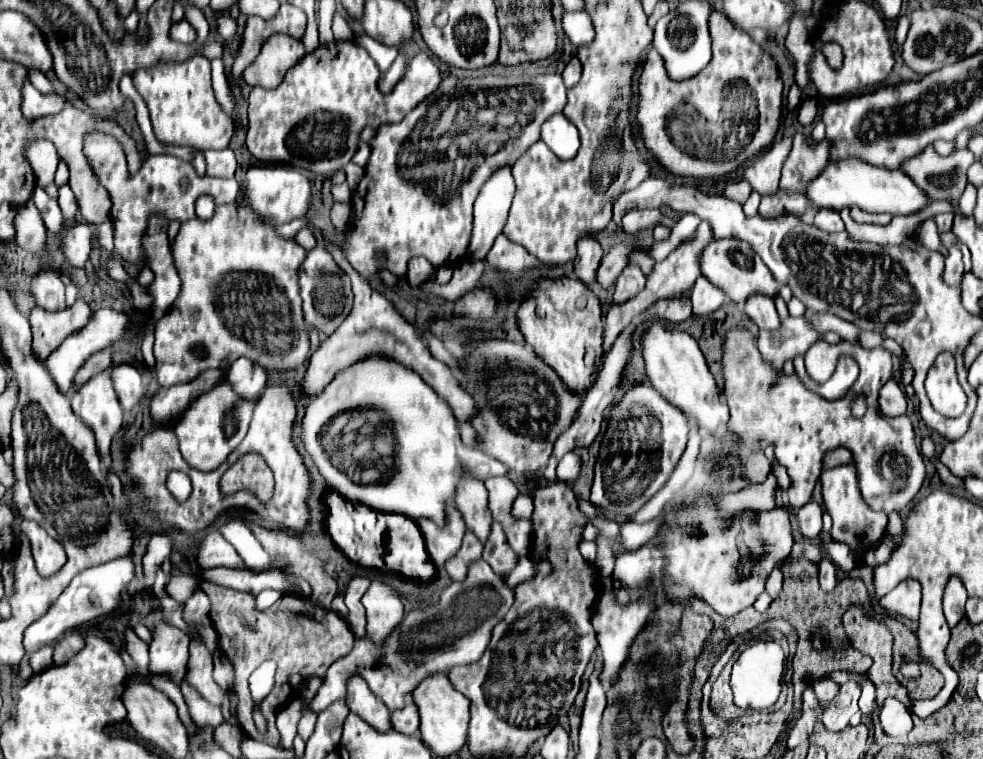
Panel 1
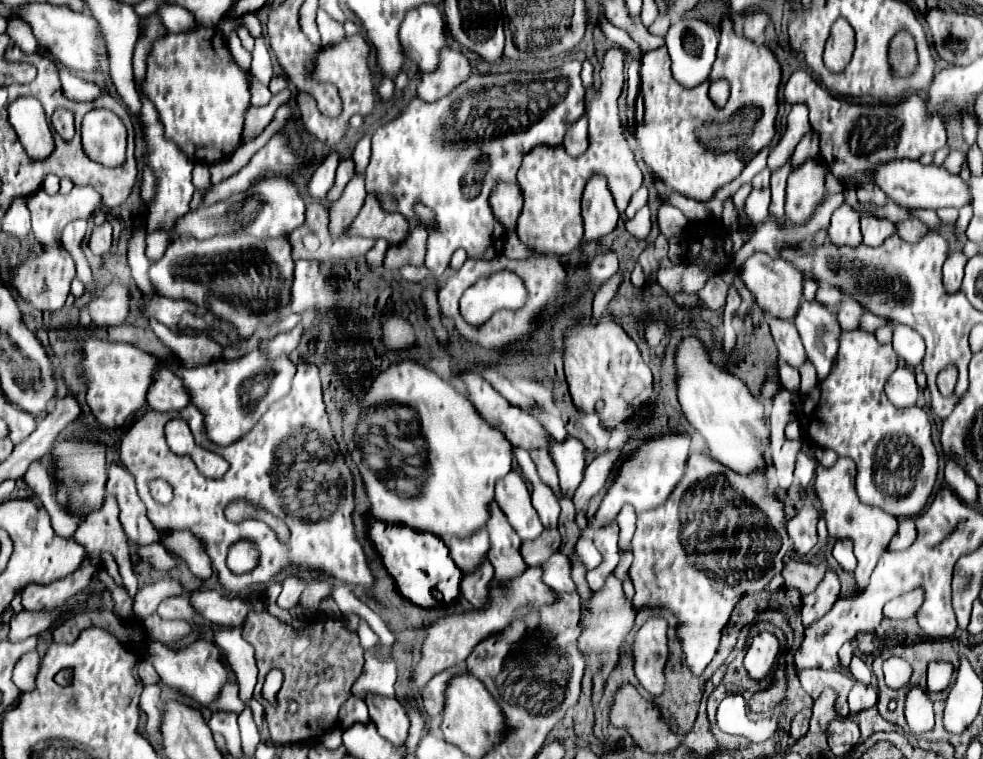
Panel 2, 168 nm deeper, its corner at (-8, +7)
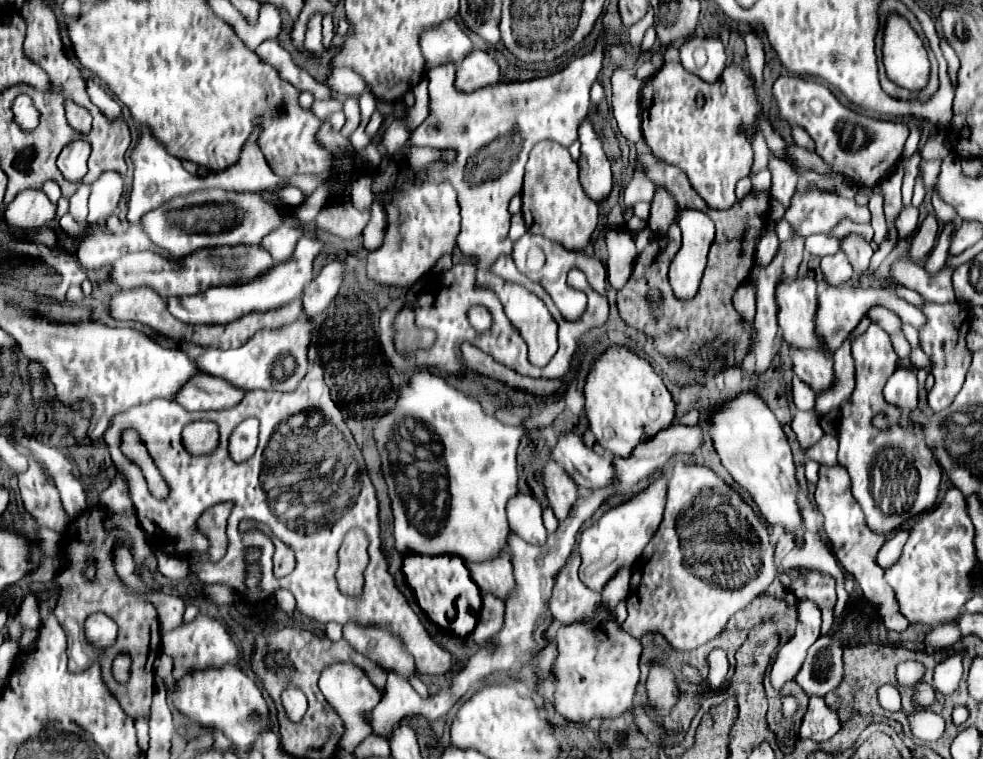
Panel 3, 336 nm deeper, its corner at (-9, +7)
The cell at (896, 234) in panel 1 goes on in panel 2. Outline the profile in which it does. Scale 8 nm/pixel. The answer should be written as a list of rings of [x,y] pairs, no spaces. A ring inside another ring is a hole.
[[[862,213],[860,217],[860,227],[862,227],[862,241],[870,247],[882,245],[888,237],[896,235],[896,225],[884,217],[876,217],[872,213]]]

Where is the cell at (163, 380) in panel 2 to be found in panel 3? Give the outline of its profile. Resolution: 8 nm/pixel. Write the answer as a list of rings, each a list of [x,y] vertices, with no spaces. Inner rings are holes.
[[[213,375],[193,377],[185,389],[175,397],[189,411],[217,411],[217,409],[233,409],[237,407],[249,391],[233,387],[229,381]]]

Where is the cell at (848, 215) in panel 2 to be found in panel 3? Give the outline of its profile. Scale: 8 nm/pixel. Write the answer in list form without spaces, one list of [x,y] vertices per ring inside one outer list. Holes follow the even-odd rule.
[[[849,235],[843,239],[843,251],[845,255],[849,257],[853,269],[857,273],[865,273],[869,269],[869,261],[871,261],[871,255],[873,255],[873,249],[869,243],[865,243],[861,237],[857,235]]]

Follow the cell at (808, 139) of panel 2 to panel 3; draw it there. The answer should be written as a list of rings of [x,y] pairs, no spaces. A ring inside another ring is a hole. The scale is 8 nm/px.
[[[777,157],[769,159],[769,171],[771,171],[771,197],[779,201],[785,209],[789,209],[791,197],[797,191],[799,175],[791,169],[789,163]]]

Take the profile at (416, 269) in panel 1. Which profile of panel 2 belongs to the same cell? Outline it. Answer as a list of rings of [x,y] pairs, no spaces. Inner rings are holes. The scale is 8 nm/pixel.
[[[368,195],[364,207],[344,231],[344,237],[386,239],[390,245],[402,245],[410,233],[410,223],[398,213],[384,213],[376,197]]]

